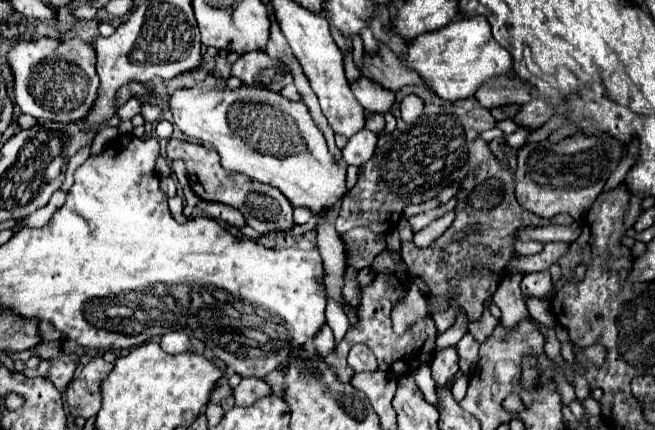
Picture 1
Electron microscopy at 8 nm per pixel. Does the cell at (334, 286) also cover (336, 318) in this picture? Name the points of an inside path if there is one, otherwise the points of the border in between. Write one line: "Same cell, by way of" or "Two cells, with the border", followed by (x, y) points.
Two cells, with the border (328, 296), (331, 297), (331, 299), (334, 299), (343, 308), (343, 311), (345, 311), (347, 317), (349, 318), (351, 326)

